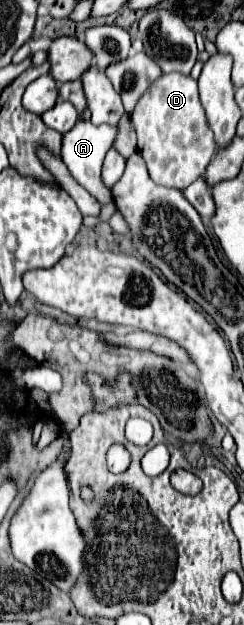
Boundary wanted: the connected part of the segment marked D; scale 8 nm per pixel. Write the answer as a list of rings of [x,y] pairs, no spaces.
[[[181,73],[161,75],[139,99],[131,119],[139,139],[139,153],[157,185],[185,189],[195,181],[195,177],[205,173],[205,167],[215,155],[215,143],[205,121],[195,79]]]

